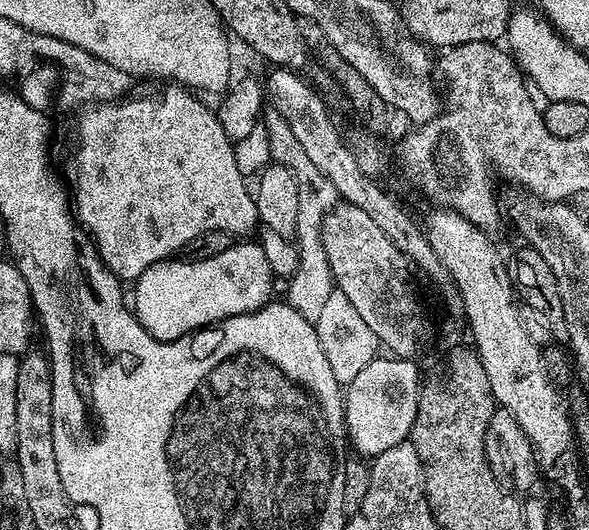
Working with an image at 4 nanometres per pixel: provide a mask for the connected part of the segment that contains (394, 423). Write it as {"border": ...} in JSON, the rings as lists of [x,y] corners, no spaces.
{"border":[[[377,358],[370,362],[366,373],[368,380],[368,396],[344,397],[344,427],[346,429],[346,440],[349,445],[357,448],[359,455],[371,458],[382,454],[382,450],[390,450],[390,446],[398,446],[405,443],[411,437],[414,418],[418,410],[418,398],[420,397],[420,384],[416,372],[412,369],[413,361],[408,358]]]}

